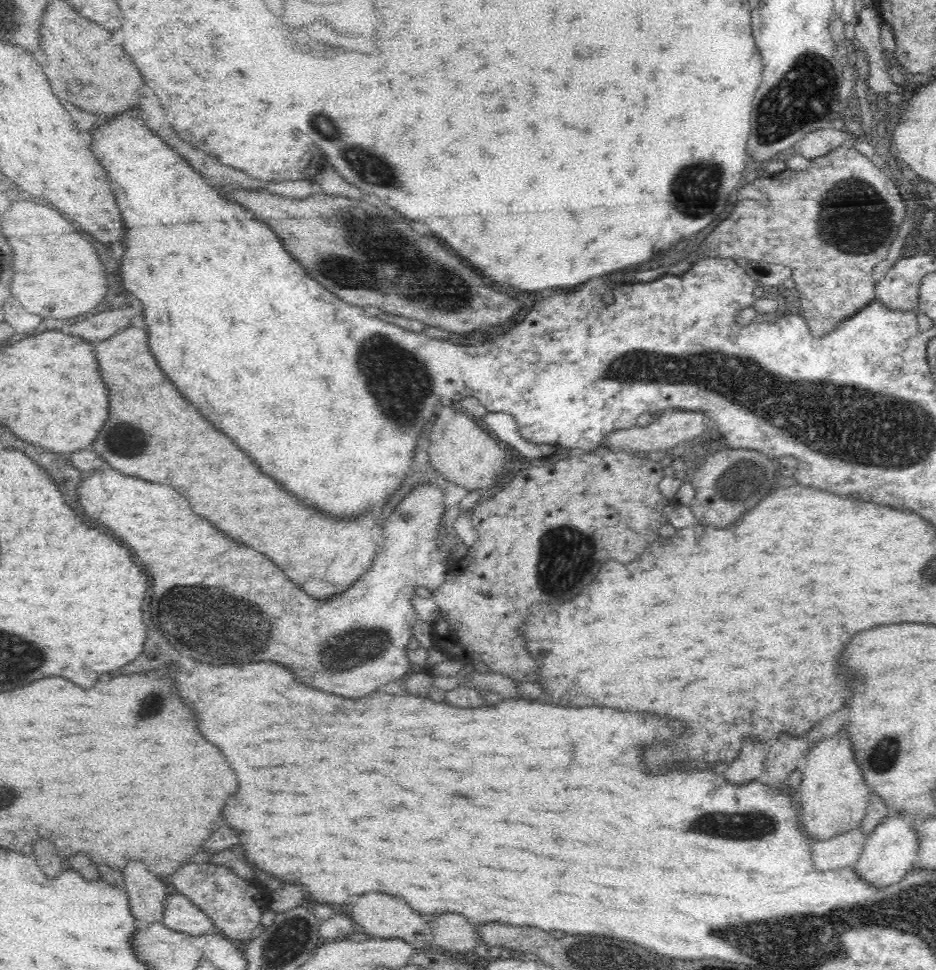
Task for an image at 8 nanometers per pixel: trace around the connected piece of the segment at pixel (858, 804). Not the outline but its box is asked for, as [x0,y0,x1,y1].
[796,728,871,840]

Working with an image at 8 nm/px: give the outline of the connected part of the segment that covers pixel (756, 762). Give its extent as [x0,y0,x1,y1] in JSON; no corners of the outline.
[726,740,767,784]

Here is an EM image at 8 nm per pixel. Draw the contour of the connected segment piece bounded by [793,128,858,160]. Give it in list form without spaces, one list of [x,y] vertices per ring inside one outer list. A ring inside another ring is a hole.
[[[828,128],[818,129],[804,135],[804,138],[800,139],[796,144],[793,152],[814,160],[819,156],[828,154],[832,149],[844,145],[849,146],[857,139],[849,132],[836,131]]]

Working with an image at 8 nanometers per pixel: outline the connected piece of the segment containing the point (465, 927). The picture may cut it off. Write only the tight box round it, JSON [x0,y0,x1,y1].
[430,914,481,954]

